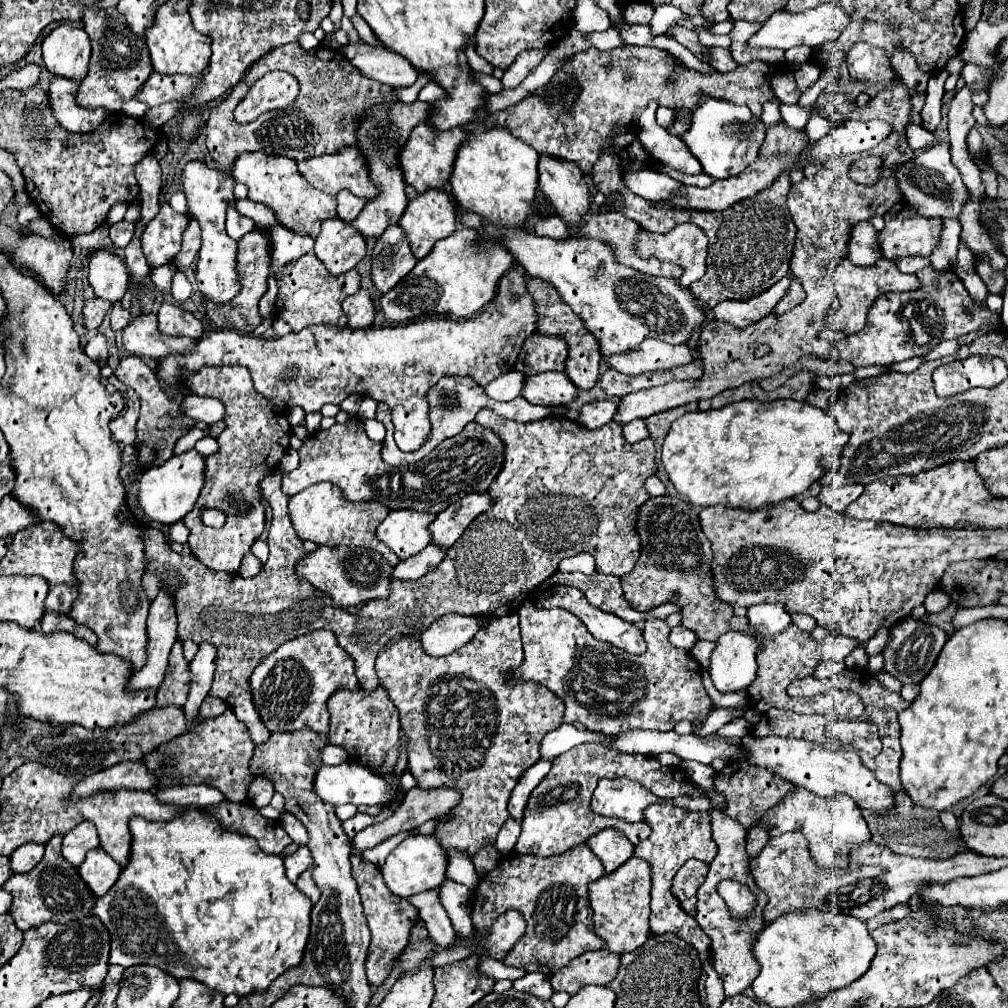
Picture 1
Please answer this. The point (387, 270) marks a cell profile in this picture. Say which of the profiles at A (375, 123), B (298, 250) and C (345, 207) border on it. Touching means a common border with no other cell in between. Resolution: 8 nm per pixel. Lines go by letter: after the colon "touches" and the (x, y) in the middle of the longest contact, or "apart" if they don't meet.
A: touches (385, 229)
B: apart
C: apart

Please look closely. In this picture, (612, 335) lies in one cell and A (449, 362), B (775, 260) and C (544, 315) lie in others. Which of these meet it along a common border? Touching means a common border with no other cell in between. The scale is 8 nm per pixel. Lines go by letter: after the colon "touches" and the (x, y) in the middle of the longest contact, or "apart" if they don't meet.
A: touches (524, 269)
B: touches (693, 293)
C: touches (571, 310)

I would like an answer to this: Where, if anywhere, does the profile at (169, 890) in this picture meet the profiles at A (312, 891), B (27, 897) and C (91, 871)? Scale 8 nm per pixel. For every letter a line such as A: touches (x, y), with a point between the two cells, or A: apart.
A: touches (303, 893)
B: touches (93, 905)
C: touches (113, 883)

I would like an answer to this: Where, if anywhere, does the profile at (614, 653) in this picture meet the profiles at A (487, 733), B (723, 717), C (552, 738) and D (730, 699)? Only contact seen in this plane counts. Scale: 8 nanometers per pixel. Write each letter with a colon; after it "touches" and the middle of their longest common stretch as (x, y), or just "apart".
A: touches (532, 680)
B: touches (708, 716)
C: touches (599, 731)
D: touches (705, 690)

